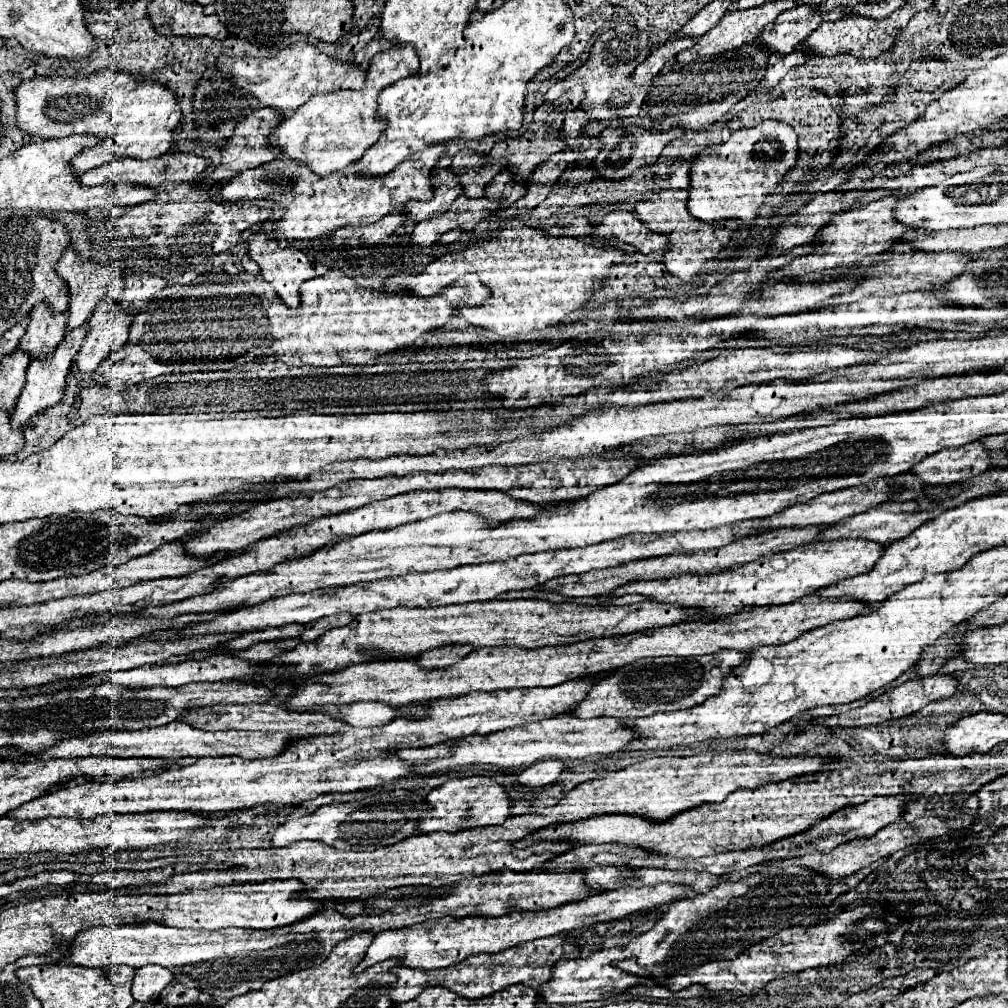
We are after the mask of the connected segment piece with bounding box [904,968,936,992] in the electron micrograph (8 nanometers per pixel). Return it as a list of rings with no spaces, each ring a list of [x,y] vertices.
[[[914,968],[914,970],[910,970],[910,972],[904,976],[904,992],[906,992],[908,988],[914,988],[918,982],[930,980],[934,974],[936,974],[936,970],[932,970],[932,968]]]

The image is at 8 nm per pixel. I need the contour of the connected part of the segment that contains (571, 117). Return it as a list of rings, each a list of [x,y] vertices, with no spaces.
[[[574,110],[574,112],[568,112],[566,114],[566,120],[564,120],[564,126],[560,130],[560,140],[566,140],[566,138],[576,138],[580,128],[588,124],[588,116],[580,110]]]

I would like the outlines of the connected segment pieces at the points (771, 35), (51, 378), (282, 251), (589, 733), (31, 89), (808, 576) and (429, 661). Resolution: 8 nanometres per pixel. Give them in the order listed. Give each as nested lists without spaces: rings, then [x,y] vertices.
[[[806,4],[796,6],[792,10],[784,10],[784,14],[780,14],[772,26],[764,28],[764,34],[756,38],[756,42],[764,42],[764,46],[768,46],[768,52],[772,54],[786,56],[794,52],[800,46],[800,42],[808,38],[808,34],[812,34],[816,26],[820,26],[826,20],[838,20],[846,16],[846,10],[814,14],[814,8],[814,4]]]
[[[84,326],[78,328],[78,330],[72,330],[72,332],[68,332],[64,336],[64,340],[58,344],[58,348],[44,362],[40,362],[40,360],[30,362],[28,372],[26,372],[26,384],[24,384],[22,394],[18,398],[18,404],[16,404],[16,408],[14,408],[12,416],[10,416],[14,430],[22,430],[26,426],[26,422],[30,422],[36,414],[56,406],[62,400],[62,394],[64,394],[62,388],[64,388],[64,382],[66,382],[66,376],[68,376],[68,368],[70,368],[70,364],[74,360],[74,354],[80,350],[84,336],[86,336]]]
[[[256,234],[256,236],[252,236],[248,240],[248,254],[260,266],[262,278],[274,288],[274,292],[284,300],[284,304],[288,308],[300,306],[300,286],[302,286],[302,282],[306,282],[308,278],[316,276],[314,266],[306,258],[306,254],[296,250],[296,248],[282,246],[278,240],[274,240],[274,238],[266,236],[266,234]]]
[[[570,714],[560,718],[548,718],[544,722],[532,722],[524,726],[514,726],[508,730],[500,730],[488,736],[468,736],[458,742],[436,744],[428,748],[410,748],[398,752],[398,756],[410,764],[414,764],[414,774],[436,774],[446,768],[462,766],[462,764],[496,764],[500,768],[522,768],[548,758],[602,758],[602,756],[618,756],[624,752],[624,746],[632,742],[634,734],[624,726],[618,718],[590,718],[582,720]]]
[[[102,70],[94,72],[86,78],[32,78],[22,82],[14,90],[16,100],[16,126],[18,130],[30,134],[34,140],[50,140],[70,134],[92,134],[100,142],[88,150],[82,150],[82,154],[76,154],[72,158],[70,166],[76,174],[82,174],[86,170],[98,168],[114,158],[136,158],[136,160],[148,160],[160,154],[166,154],[172,146],[172,130],[180,124],[180,108],[174,100],[174,94],[152,82],[152,80],[134,80],[132,74],[118,72],[118,70]]]
[[[830,540],[830,542],[810,542],[800,548],[784,552],[784,570],[776,570],[774,558],[758,558],[746,566],[736,566],[720,574],[684,574],[670,580],[650,580],[650,582],[632,582],[616,588],[614,596],[624,596],[630,592],[640,592],[654,602],[672,602],[678,606],[704,606],[712,614],[728,616],[740,612],[744,606],[770,606],[770,604],[788,604],[802,596],[808,596],[820,586],[836,584],[844,578],[866,574],[872,570],[876,560],[882,556],[882,544],[868,540]]]
[[[444,646],[444,648],[436,648],[436,650],[428,650],[420,654],[420,658],[416,658],[416,664],[424,666],[426,670],[448,668],[470,652],[472,652],[470,646]]]

